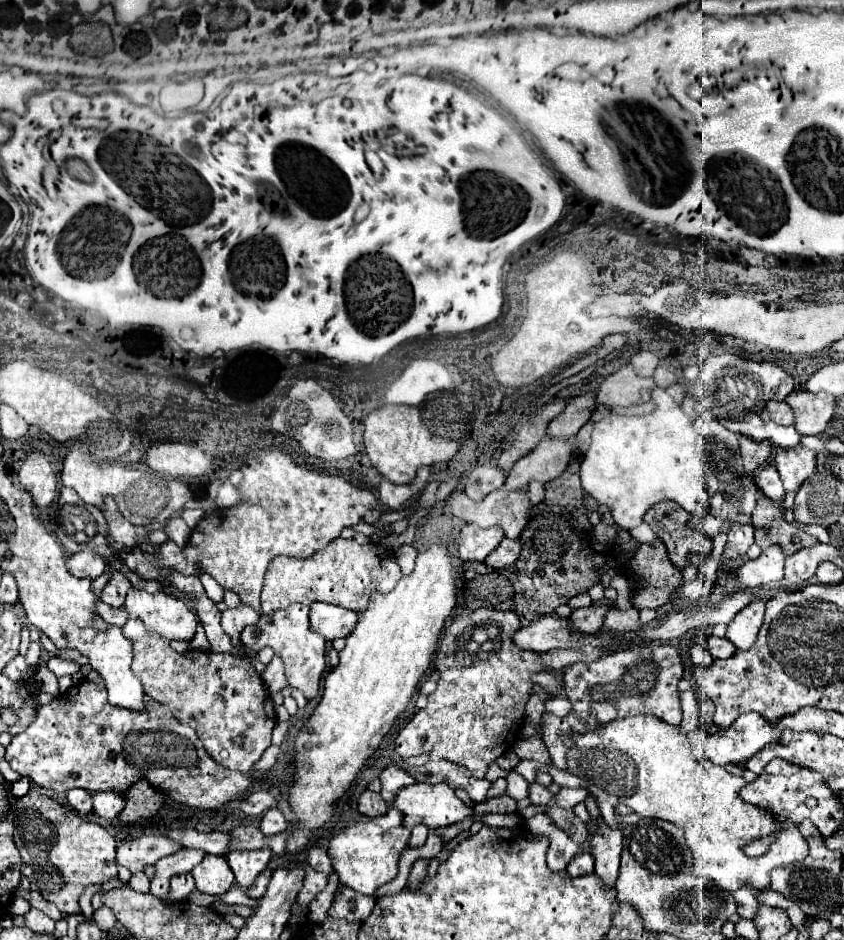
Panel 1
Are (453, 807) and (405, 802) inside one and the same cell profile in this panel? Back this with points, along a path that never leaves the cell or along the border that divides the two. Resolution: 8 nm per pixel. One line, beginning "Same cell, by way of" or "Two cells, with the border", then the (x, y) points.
Same cell, by way of (414, 809)

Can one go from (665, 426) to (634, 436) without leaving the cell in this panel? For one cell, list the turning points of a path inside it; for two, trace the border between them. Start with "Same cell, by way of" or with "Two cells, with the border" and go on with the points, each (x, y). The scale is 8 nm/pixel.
Same cell, by way of (651, 438)

